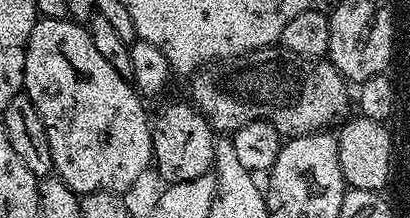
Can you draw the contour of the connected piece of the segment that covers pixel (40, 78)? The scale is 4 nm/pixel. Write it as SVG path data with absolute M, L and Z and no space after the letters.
M39 18L32 29L30 40L26 46L24 93L30 98L32 105L36 105L36 113L40 113L40 117L44 121L44 129L48 129L48 145L52 148L52 161L54 162L54 169L58 178L64 180L79 197L88 193L96 193L97 191L126 193L126 190L145 173L146 166L151 166L154 158L152 133L150 132L152 119L151 116L146 116L147 104L142 96L134 90L131 80L127 76L120 74L112 65L108 65L105 57L96 50L96 45L92 45L90 32L83 24L73 23L72 21L60 21L59 19Z

